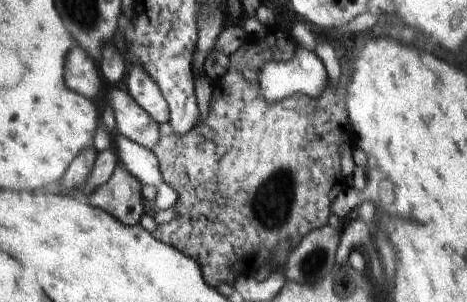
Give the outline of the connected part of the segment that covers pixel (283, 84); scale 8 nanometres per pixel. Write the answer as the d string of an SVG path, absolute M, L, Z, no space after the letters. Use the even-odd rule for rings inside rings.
M295 40L295 57L288 62L268 62L266 71L259 77L260 90L267 103L301 93L317 99L328 84L327 72L321 59Z

